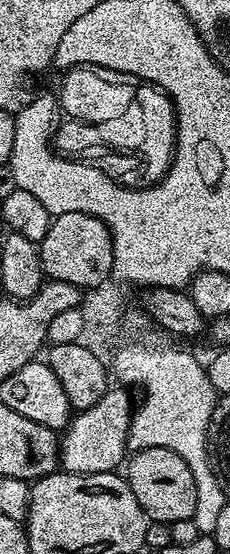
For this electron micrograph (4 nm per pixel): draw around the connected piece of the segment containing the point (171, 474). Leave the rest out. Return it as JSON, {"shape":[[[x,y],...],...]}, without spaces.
{"shape":[[[156,446],[134,451],[126,459],[125,477],[133,496],[137,496],[137,504],[141,504],[150,521],[170,524],[177,520],[195,518],[197,480],[193,480],[189,464],[185,464],[185,460],[177,456],[177,452]]]}

